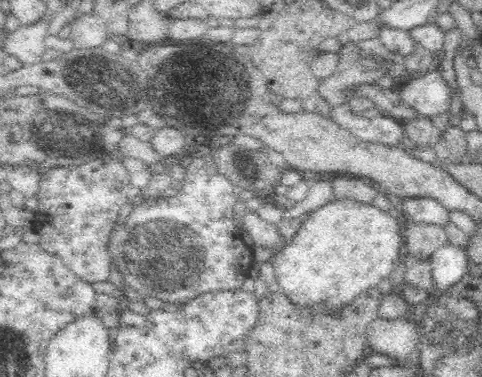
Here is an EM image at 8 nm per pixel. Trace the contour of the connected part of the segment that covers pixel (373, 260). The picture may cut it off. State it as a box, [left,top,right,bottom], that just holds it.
[269,198,403,310]

